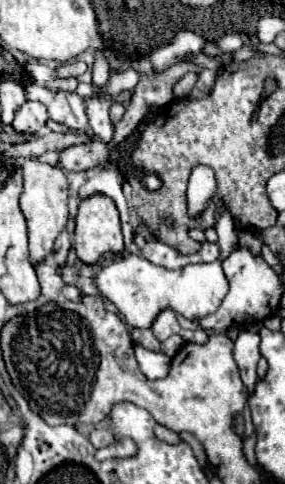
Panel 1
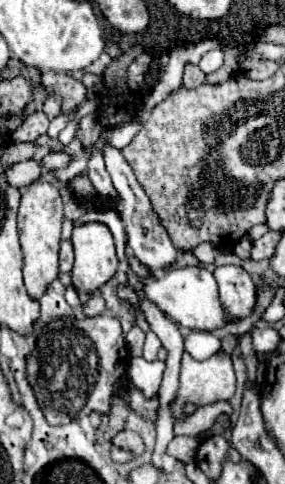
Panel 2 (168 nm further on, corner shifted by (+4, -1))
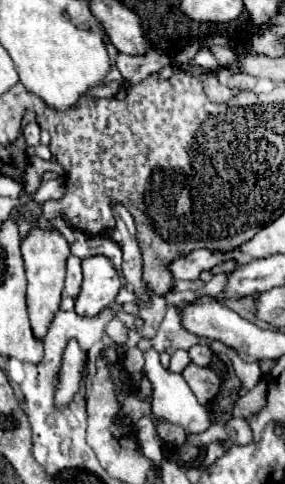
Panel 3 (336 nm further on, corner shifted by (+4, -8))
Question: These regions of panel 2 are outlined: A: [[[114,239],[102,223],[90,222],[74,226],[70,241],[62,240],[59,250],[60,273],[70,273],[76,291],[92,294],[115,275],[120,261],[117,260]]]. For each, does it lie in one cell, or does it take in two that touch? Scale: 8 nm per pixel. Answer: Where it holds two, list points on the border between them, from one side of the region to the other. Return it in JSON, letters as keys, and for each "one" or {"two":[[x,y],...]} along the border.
{"A":{"two":[[70,240],[73,249],[73,264],[70,273]]}}

